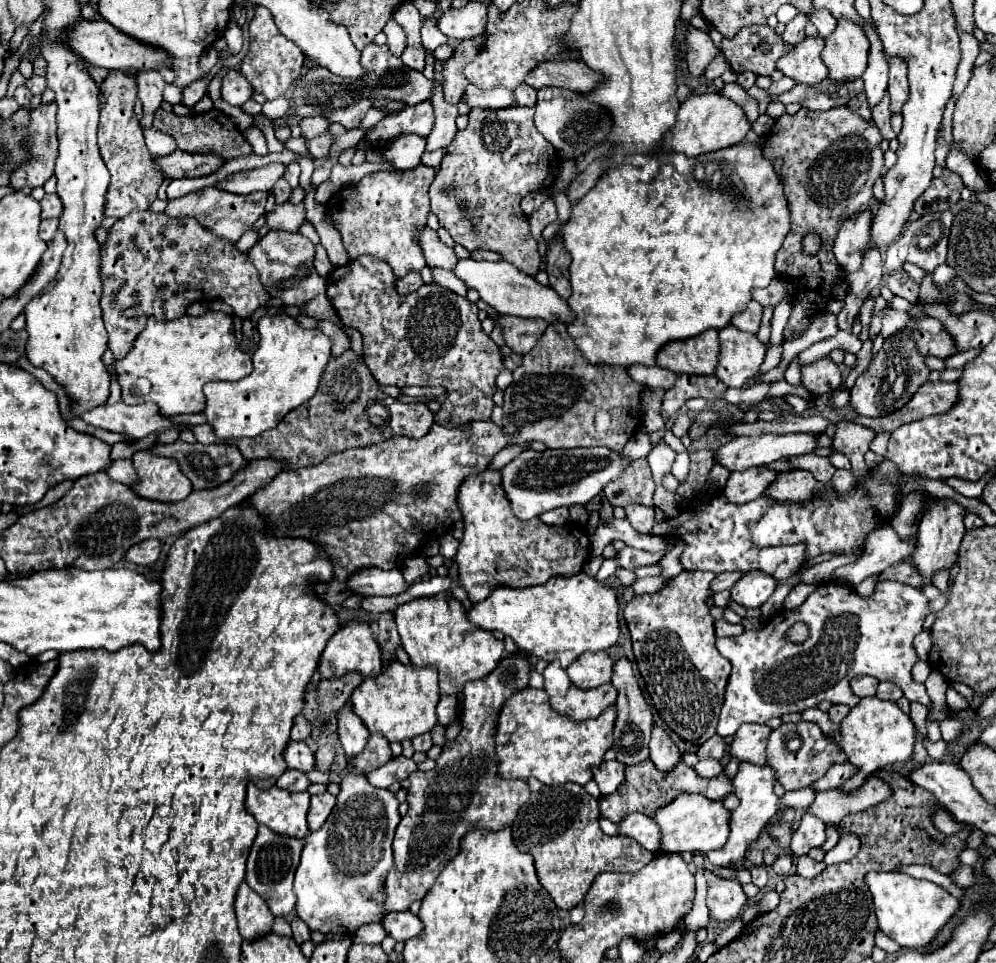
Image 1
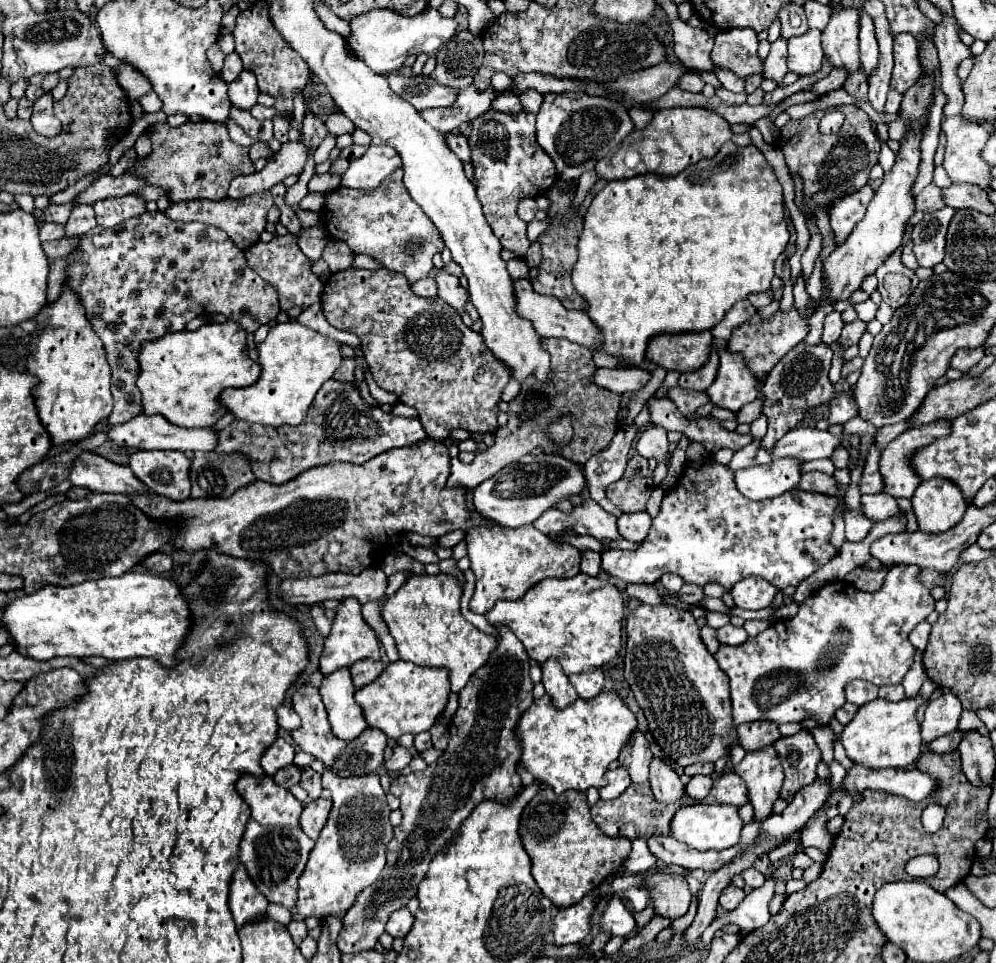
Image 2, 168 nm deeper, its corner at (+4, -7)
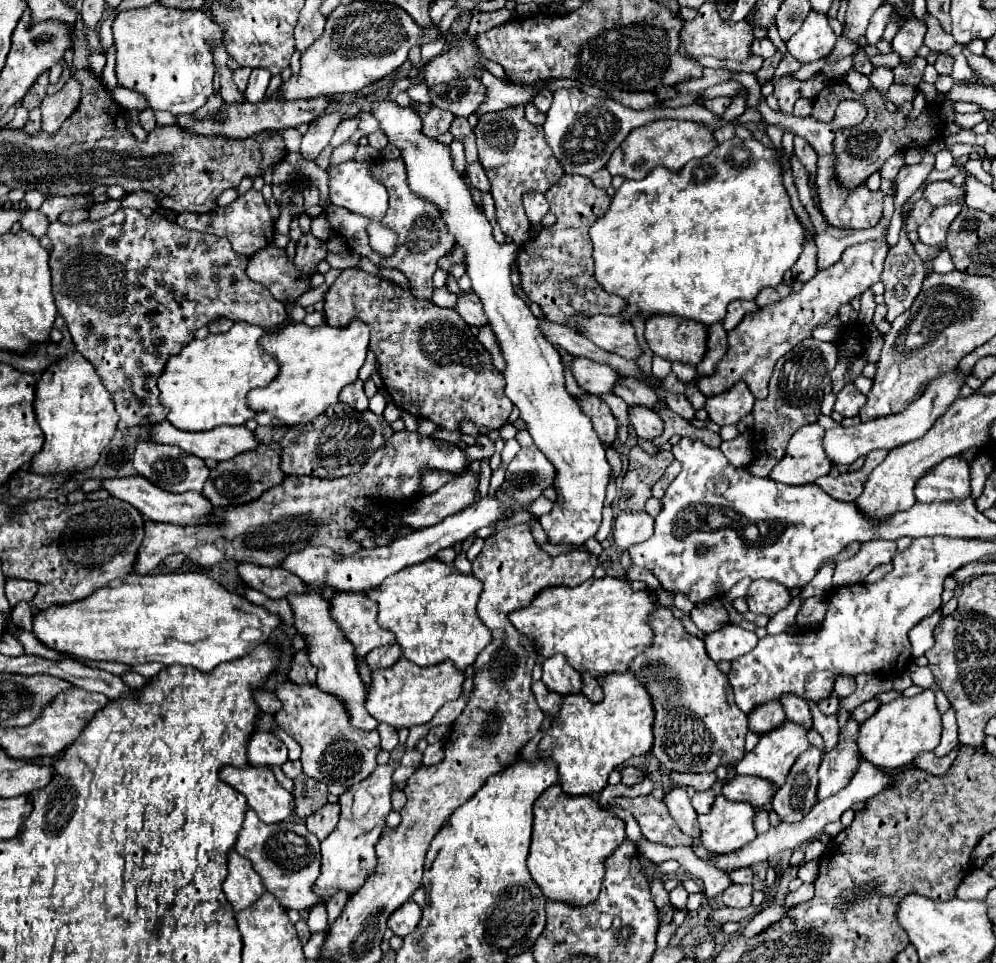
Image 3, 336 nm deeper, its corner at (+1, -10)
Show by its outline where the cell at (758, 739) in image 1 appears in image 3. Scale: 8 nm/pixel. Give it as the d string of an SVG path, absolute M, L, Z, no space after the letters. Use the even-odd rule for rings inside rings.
M771 700L765 704L759 704L759 708L753 708L749 712L749 730L757 734L765 734L773 728L777 728L785 720L785 710L779 700Z

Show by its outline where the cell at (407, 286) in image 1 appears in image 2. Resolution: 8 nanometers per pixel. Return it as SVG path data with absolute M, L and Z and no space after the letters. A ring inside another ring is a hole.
M426 277L426 279L412 283L410 289L412 289L412 293L416 293L420 297L436 297L436 283L432 281L432 277Z

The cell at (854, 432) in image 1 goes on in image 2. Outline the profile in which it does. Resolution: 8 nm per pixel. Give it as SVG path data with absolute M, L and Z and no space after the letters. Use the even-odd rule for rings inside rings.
M846 391L830 401L830 417L828 417L830 425L844 425L848 419L858 415L858 407L850 401L850 397L852 391Z

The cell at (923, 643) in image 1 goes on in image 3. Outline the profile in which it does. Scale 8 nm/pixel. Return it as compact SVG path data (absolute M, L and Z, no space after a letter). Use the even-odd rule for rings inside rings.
M941 608L935 610L935 614L925 616L925 620L921 620L919 624L915 624L915 628L909 632L909 642L911 642L911 654L913 658L923 656L931 646L933 646L933 630L941 620Z

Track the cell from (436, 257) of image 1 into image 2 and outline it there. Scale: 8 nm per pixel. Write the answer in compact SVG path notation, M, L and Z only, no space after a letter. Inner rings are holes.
M438 269L436 275L434 275L434 279L436 279L436 285L438 285L438 297L444 299L444 301L446 301L448 305L452 305L454 309L458 309L458 313L462 315L462 321L464 321L468 327L472 327L472 319L464 313L464 305L466 305L466 301L468 301L468 291L460 287L458 277L450 275L446 269Z

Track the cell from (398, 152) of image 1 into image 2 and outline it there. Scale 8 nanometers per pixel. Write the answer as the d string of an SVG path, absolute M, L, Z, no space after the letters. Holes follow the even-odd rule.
M390 145L370 147L360 159L352 161L342 177L344 187L372 191L380 185L382 179L390 177L396 169L402 167L402 157Z

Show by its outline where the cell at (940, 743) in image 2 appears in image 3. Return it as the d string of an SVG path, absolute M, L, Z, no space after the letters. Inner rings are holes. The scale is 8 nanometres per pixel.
M957 748L953 752L949 752L947 756L943 756L943 758L937 758L933 752L923 752L913 760L913 766L919 768L919 770L925 770L929 774L939 776L939 774L945 774L947 768L951 768L955 756L957 756Z

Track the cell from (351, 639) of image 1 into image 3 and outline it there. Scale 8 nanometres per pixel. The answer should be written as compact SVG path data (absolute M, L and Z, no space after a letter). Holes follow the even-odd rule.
M337 592L331 598L331 616L343 626L347 640L355 646L355 656L363 658L373 648L395 642L391 630L377 624L377 602L361 592Z

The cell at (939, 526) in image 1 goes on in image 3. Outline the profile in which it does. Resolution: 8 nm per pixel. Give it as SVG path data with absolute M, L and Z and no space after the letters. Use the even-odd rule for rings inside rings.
M951 456L947 460L941 460L935 464L935 468L929 468L927 474L923 474L923 480L915 486L915 496L919 502L933 502L933 500L961 500L961 496L969 496L969 464L961 456Z

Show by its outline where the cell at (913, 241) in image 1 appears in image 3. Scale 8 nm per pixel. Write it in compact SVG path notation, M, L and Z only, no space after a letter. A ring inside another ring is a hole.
M953 202L953 204L945 204L945 206L937 206L931 216L919 226L919 238L923 244L941 248L945 244L945 232L949 228L949 224L957 218L957 214L961 212L963 204Z

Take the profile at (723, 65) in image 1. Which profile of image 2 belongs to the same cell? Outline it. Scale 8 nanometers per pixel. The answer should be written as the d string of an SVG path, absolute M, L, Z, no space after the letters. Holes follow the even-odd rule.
M682 75L678 80L678 87L680 87L680 89L692 91L692 93L700 93L704 85L706 85L706 83L702 81L700 75Z

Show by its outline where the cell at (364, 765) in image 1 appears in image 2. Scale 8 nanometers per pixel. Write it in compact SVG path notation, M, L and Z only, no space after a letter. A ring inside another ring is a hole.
M312 685L300 687L300 691L294 693L292 703L294 703L294 711L302 719L302 727L296 729L296 731L292 731L292 739L300 745L302 751L314 755L324 765L332 767L340 777L370 775L370 773L376 773L380 769L380 765L384 763L384 749L386 749L386 737L384 737L384 733L380 733L378 729L366 729L362 733L362 737L358 737L356 741L340 741L332 733L328 717L326 717L324 703L322 703L322 697L320 697L318 689L312 687Z

